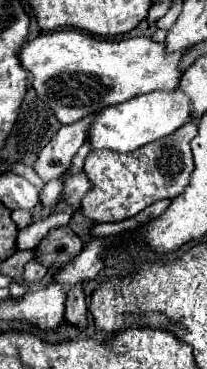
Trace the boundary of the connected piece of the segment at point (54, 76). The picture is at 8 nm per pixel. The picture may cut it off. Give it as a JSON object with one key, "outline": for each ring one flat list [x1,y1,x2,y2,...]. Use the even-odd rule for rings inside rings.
{"outline":[[63,29,55,33,43,33,31,41,25,41,19,51,21,65,31,73,31,87,37,91,37,97,49,105,55,113,55,117,65,123,75,123,77,119,85,117,87,113,101,111,109,105,123,103,131,97,151,93,151,91,171,91,179,85,179,61,185,55,185,51,179,53,167,53,163,43,155,43,149,37,133,37,133,39,121,39,121,41,103,41,95,39,91,35,85,35,79,29]]}

